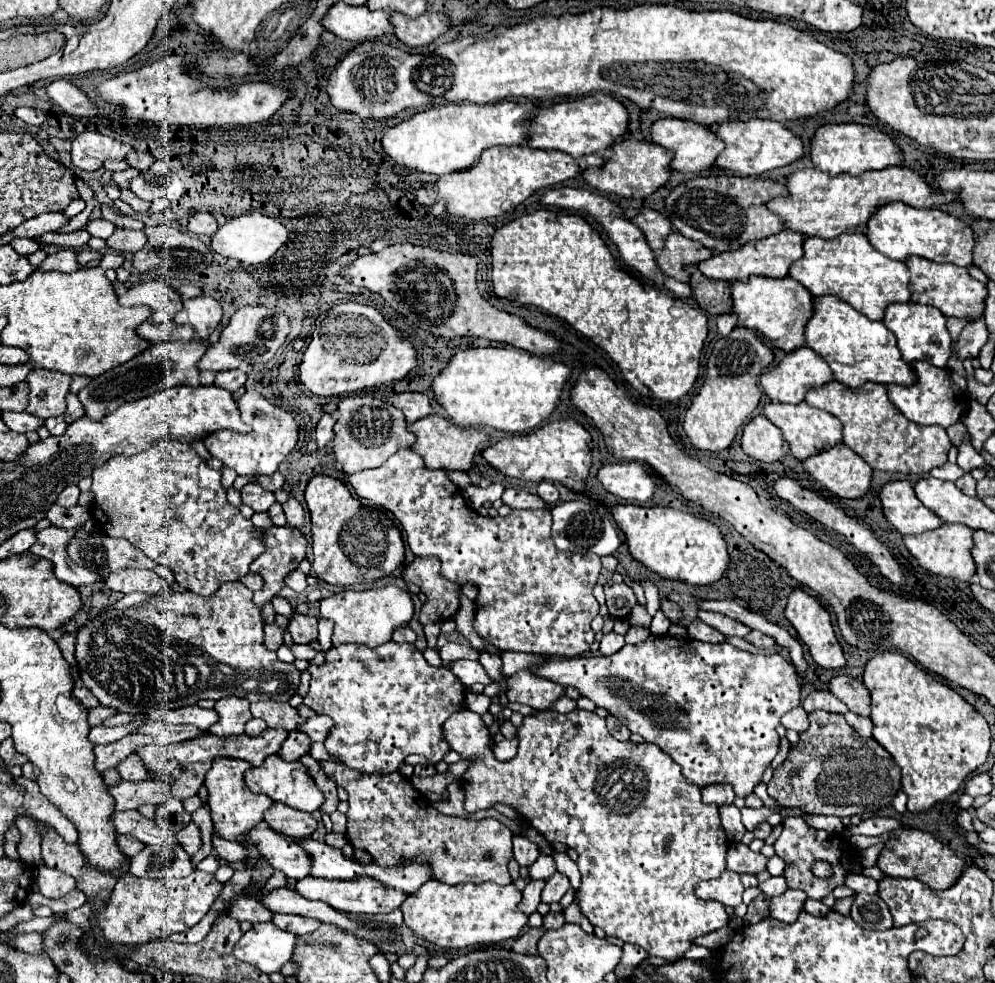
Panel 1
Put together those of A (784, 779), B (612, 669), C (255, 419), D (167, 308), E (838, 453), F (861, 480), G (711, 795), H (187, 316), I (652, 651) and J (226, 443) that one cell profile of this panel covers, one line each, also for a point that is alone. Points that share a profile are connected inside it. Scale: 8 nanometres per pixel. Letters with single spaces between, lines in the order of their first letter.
A
B I
C J
D
E F
G
H

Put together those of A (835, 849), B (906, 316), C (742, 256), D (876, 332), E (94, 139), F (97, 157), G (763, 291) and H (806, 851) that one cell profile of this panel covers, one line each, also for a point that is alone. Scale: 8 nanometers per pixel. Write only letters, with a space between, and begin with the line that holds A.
A H
B
C
D
E F
G

